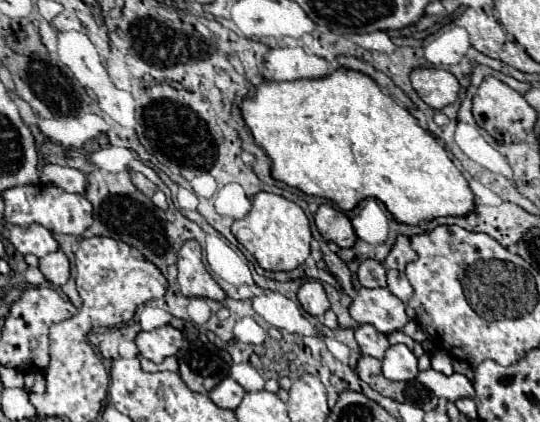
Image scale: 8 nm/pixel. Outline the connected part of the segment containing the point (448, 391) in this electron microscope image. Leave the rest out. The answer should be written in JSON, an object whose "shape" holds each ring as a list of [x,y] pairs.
{"shape":[[[425,370],[425,372],[419,372],[417,380],[421,380],[421,383],[425,384],[435,396],[445,398],[449,402],[457,402],[459,398],[473,398],[475,396],[473,384],[461,374],[453,374],[449,378],[449,376],[435,372],[435,370]]]}

